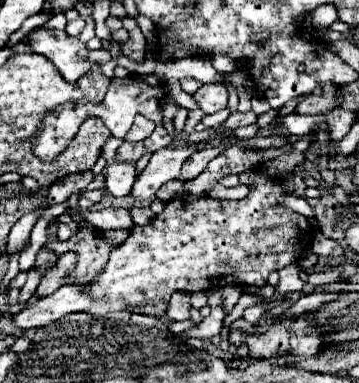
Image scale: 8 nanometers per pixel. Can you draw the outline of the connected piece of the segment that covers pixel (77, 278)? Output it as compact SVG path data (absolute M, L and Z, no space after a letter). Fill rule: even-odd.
M77 230L75 234L71 234L69 240L61 242L57 240L57 236L51 236L47 240L47 248L51 248L53 252L57 252L59 256L63 252L75 252L77 258L77 266L69 276L69 284L85 284L89 280L93 280L93 276L105 266L109 250L113 250L115 246L111 246L101 230Z

